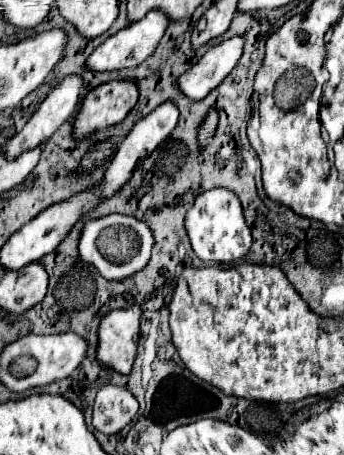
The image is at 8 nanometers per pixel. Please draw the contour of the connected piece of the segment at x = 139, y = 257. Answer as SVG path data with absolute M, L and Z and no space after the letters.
M113 213L85 223L85 229L79 239L79 255L85 263L91 263L103 277L125 279L141 271L149 263L153 245L155 245L155 237L147 221L137 219L135 215Z

